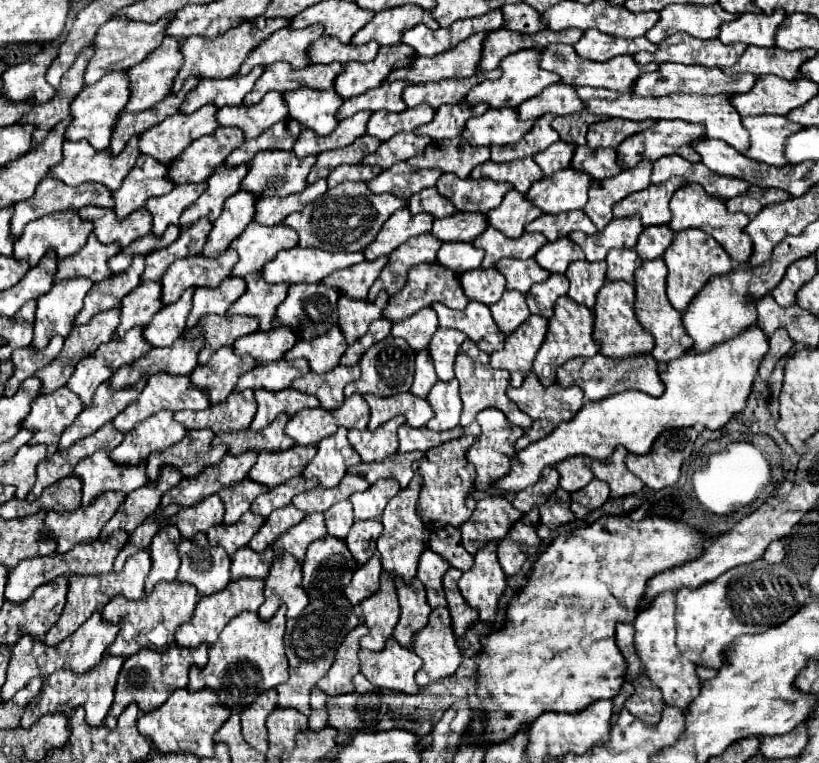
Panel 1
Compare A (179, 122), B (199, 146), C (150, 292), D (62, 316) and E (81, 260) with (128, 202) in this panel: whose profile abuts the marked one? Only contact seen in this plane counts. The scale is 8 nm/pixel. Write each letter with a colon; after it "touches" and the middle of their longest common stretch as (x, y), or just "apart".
A: touches (156, 159)
B: touches (168, 177)
C: apart
D: apart
E: apart

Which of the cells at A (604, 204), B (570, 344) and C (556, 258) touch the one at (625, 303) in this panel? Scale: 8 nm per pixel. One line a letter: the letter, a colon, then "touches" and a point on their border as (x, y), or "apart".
A: apart
B: touches (593, 330)
C: apart

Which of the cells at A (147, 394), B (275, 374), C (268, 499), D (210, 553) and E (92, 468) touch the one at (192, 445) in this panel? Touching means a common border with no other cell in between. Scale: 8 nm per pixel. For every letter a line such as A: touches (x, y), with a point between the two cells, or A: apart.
A: apart
B: apart
C: apart
D: apart
E: touches (146, 471)

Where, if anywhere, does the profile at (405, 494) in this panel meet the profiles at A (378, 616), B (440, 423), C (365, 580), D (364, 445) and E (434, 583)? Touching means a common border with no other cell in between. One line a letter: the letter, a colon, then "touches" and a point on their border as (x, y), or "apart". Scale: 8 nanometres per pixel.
A: touches (391, 572)
B: apart
C: touches (380, 561)
D: apart
E: touches (418, 561)

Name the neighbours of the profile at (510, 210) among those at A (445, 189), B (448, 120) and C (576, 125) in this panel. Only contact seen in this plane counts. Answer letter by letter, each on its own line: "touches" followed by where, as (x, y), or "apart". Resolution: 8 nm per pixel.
A: touches (501, 201)
B: apart
C: apart

